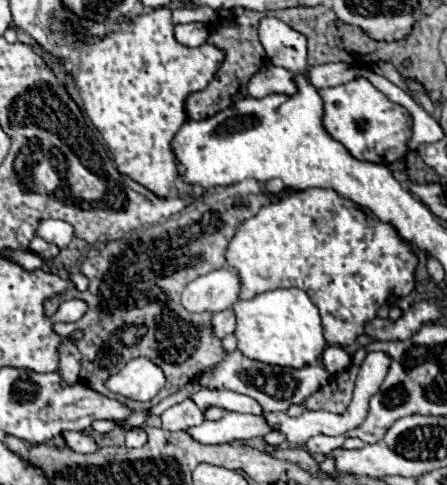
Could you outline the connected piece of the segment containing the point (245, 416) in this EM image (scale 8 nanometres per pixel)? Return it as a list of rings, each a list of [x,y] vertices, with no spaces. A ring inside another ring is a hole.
[[[226,413],[220,421],[204,421],[198,427],[188,429],[188,433],[204,443],[228,443],[228,441],[246,441],[254,437],[264,437],[274,427],[266,421],[264,415],[250,415],[250,413]]]

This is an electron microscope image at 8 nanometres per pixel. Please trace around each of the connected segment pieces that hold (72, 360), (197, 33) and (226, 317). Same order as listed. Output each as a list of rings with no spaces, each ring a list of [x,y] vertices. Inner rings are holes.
[[[68,343],[60,347],[60,377],[74,385],[78,381],[78,371],[80,371],[80,351],[76,349],[76,345]]]
[[[188,23],[188,25],[176,25],[174,29],[178,43],[186,47],[200,47],[204,45],[208,37],[208,27],[202,23]]]
[[[226,309],[226,311],[214,313],[212,325],[214,325],[214,335],[220,337],[220,339],[224,339],[226,335],[234,333],[234,329],[236,329],[236,315],[234,315],[234,311]]]

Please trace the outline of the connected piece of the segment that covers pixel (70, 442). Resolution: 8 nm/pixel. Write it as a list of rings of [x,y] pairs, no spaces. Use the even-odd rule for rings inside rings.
[[[64,431],[62,437],[64,437],[66,445],[68,445],[72,451],[76,451],[76,453],[94,453],[94,451],[98,449],[96,443],[94,443],[94,439],[90,439],[90,437],[84,435],[84,433]]]

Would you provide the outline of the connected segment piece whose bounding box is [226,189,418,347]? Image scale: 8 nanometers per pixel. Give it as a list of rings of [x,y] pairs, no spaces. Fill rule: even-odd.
[[[304,189],[272,201],[260,209],[256,217],[240,225],[228,245],[226,261],[240,275],[240,299],[254,299],[264,291],[290,289],[290,285],[302,289],[322,315],[324,339],[328,345],[338,347],[352,345],[364,333],[364,325],[376,317],[376,311],[386,305],[390,297],[402,299],[410,295],[416,285],[414,271],[418,267],[412,245],[404,241],[390,223],[378,221],[370,209],[356,207],[334,189]]]

